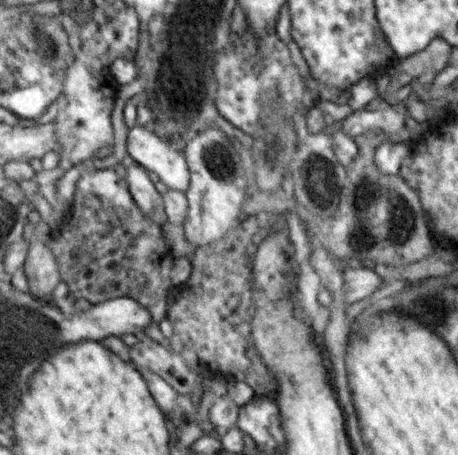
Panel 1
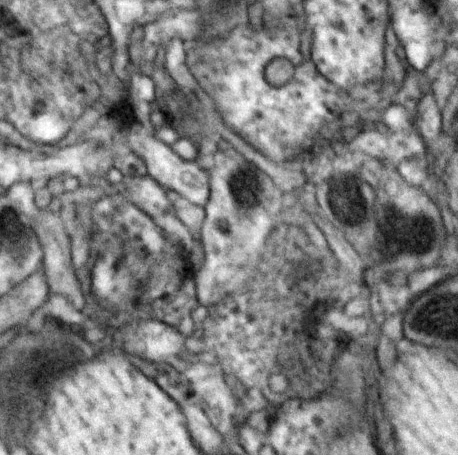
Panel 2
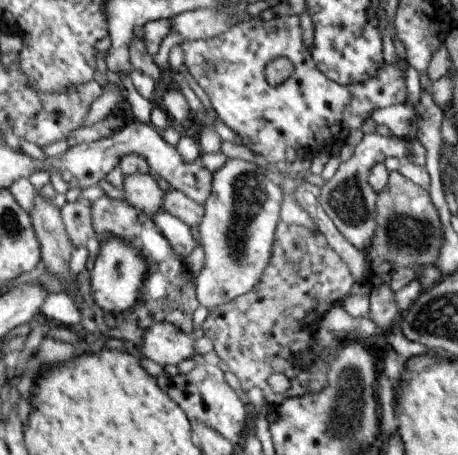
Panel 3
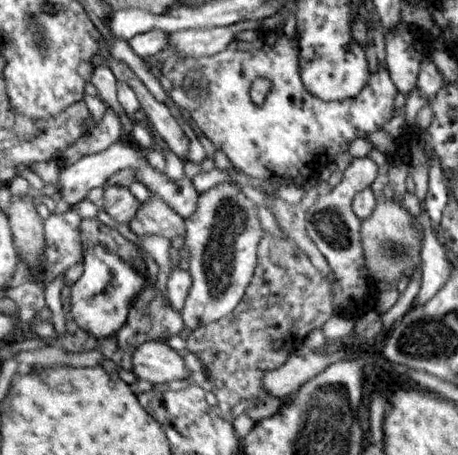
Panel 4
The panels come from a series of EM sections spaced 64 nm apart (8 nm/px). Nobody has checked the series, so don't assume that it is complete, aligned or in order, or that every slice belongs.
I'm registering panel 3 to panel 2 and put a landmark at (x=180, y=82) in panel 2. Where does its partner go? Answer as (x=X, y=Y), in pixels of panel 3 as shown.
(x=180, y=82)

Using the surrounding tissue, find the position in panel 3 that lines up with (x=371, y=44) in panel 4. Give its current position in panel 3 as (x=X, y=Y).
(x=387, y=23)

